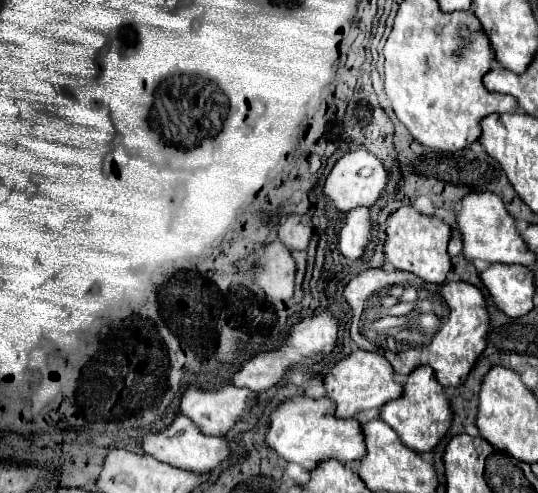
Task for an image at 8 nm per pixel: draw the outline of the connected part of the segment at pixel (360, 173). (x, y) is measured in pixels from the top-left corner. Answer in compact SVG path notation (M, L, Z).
M356 150L356 152L344 154L336 162L336 166L332 168L332 172L326 178L326 184L324 184L322 192L324 192L326 198L330 198L334 202L336 210L346 212L346 210L350 210L354 206L372 206L378 200L386 180L388 178L386 178L386 170L384 170L382 162L374 154L370 154L366 150Z

